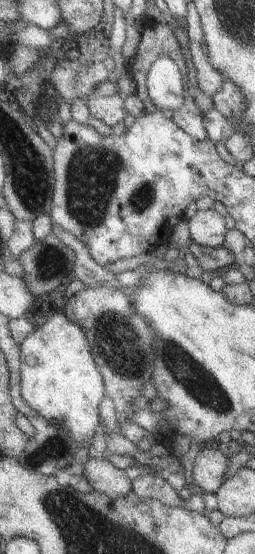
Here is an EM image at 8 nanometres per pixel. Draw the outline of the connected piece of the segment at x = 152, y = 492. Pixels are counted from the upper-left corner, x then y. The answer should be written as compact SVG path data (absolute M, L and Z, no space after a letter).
M140 475L135 478L131 490L143 499L153 498L173 507L184 507L185 505L185 500L168 484L167 480L154 475L149 475L147 478Z

